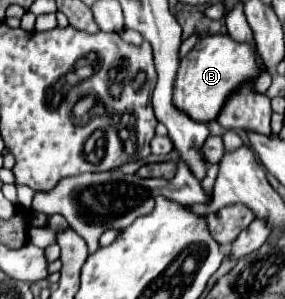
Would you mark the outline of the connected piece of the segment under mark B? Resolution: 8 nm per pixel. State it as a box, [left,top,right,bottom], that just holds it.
[174,34,262,122]

